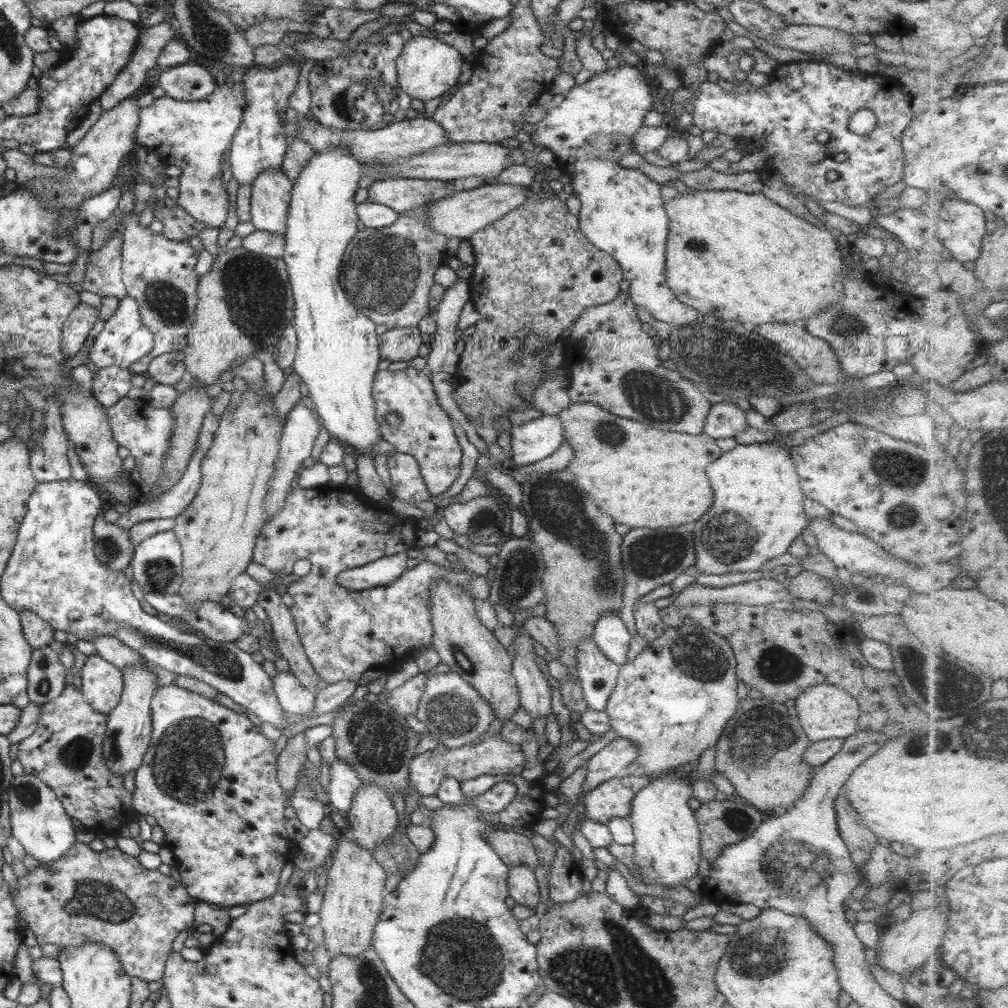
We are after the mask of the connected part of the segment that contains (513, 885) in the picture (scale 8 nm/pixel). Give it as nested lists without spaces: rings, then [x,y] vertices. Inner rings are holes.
[[[510,866],[508,870],[508,894],[524,908],[542,909],[540,889],[534,871],[528,866]]]

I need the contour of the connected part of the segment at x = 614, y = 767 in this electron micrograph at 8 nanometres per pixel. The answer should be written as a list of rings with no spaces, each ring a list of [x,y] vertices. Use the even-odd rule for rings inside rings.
[[[615,739],[588,760],[585,763],[588,773],[582,794],[594,790],[610,778],[621,776],[622,771],[634,763],[638,756],[637,747],[633,743],[627,739]]]

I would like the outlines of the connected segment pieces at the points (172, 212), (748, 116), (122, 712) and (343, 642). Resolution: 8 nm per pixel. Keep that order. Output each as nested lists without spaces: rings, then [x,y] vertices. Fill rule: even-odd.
[[[164,207],[157,212],[164,224],[163,236],[173,242],[188,242],[192,236],[199,236],[207,228],[206,224],[197,222],[182,207]]]
[[[817,60],[792,61],[777,66],[770,75],[769,84],[758,87],[748,81],[734,84],[731,91],[725,91],[717,82],[705,81],[692,92],[687,108],[693,116],[693,124],[703,131],[714,130],[724,133],[736,140],[736,144],[746,145],[746,154],[764,150],[767,159],[763,169],[758,174],[771,172],[782,174],[781,178],[790,191],[800,200],[809,198],[818,203],[838,201],[846,206],[863,206],[872,201],[876,194],[894,186],[903,180],[904,149],[901,143],[904,129],[913,120],[914,93],[904,88],[900,78],[887,77],[879,72],[861,73],[859,71],[844,71],[842,67],[825,64]],[[868,108],[876,114],[876,129],[865,135],[854,134],[849,130],[850,116],[858,110]],[[827,131],[829,139],[822,144],[816,140],[816,135]],[[839,152],[846,152],[848,158],[843,162],[834,161]],[[828,170],[835,170],[838,179],[829,181],[826,178]]]
[[[148,664],[130,666],[123,670],[123,694],[118,706],[107,717],[107,730],[103,742],[103,758],[108,769],[116,776],[123,777],[128,772],[136,772],[141,766],[151,744],[151,709],[154,694],[158,687],[156,674],[148,670]]]
[[[294,487],[286,496],[282,510],[278,510],[278,514],[270,518],[270,522],[264,523],[255,540],[253,562],[266,566],[278,578],[292,574],[292,566],[298,560],[306,558],[311,562],[310,572],[291,583],[287,592],[294,599],[294,605],[289,609],[292,611],[298,636],[310,664],[324,685],[358,682],[367,670],[383,670],[391,673],[400,668],[403,662],[412,660],[416,648],[431,647],[434,629],[430,620],[430,588],[434,586],[434,582],[448,580],[450,586],[464,588],[464,592],[470,595],[473,575],[470,571],[456,572],[424,558],[417,566],[406,569],[402,576],[386,586],[366,590],[348,590],[344,586],[338,586],[338,574],[342,571],[368,564],[383,556],[407,551],[412,546],[418,526],[406,524],[406,531],[397,532],[395,526],[398,526],[398,522],[402,522],[402,519],[406,517],[400,516],[394,510],[388,512],[384,507],[381,512],[380,508],[378,510],[360,508],[356,504],[344,506],[340,500],[322,498],[322,488],[314,490],[314,488]]]

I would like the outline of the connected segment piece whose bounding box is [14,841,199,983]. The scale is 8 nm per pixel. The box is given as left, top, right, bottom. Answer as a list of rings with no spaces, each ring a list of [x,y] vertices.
[[[74,841],[72,848],[58,860],[40,863],[33,871],[27,870],[17,881],[14,902],[18,910],[22,910],[24,920],[39,944],[70,948],[86,942],[102,942],[118,954],[124,973],[148,983],[162,980],[174,938],[193,926],[194,906],[199,901],[188,894],[181,881],[162,874],[158,869],[146,870],[136,857],[124,854],[118,847],[96,852],[90,845],[78,841]]]

